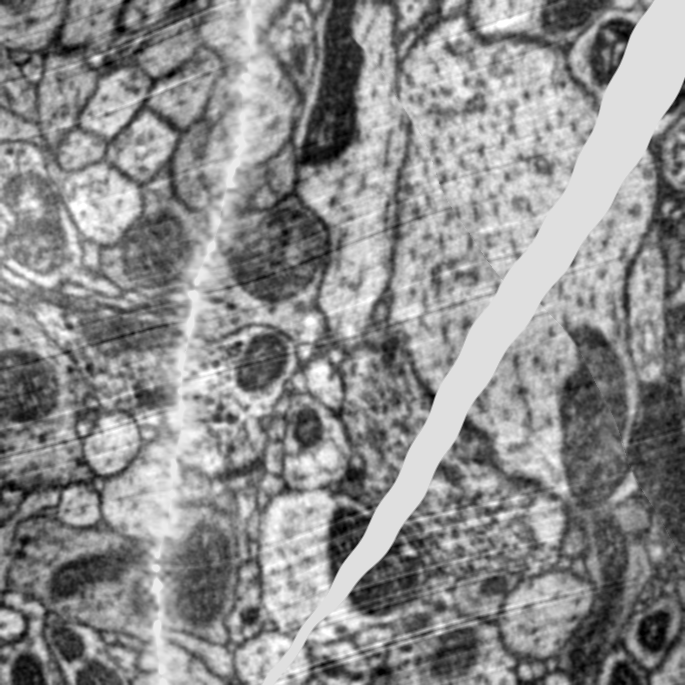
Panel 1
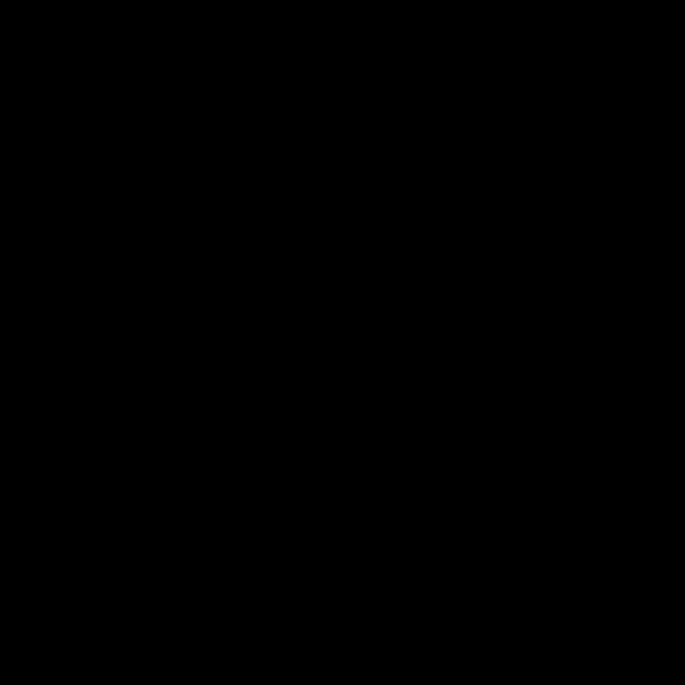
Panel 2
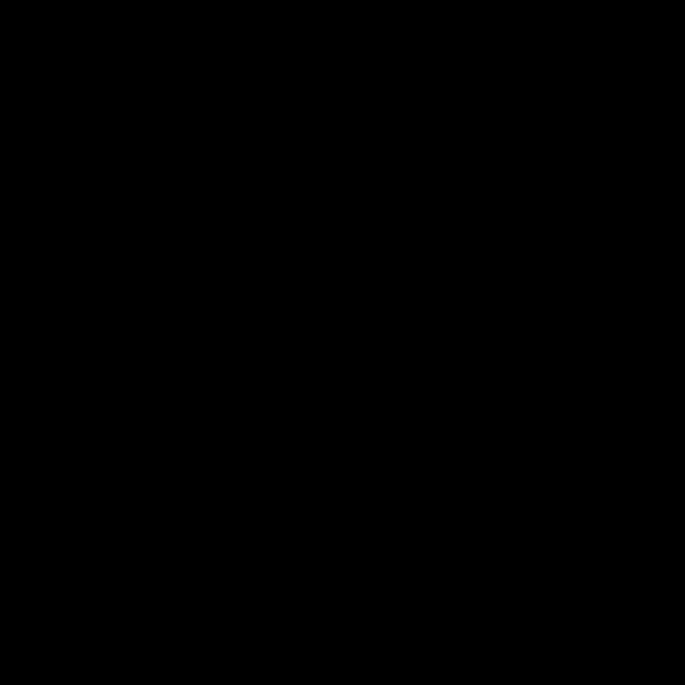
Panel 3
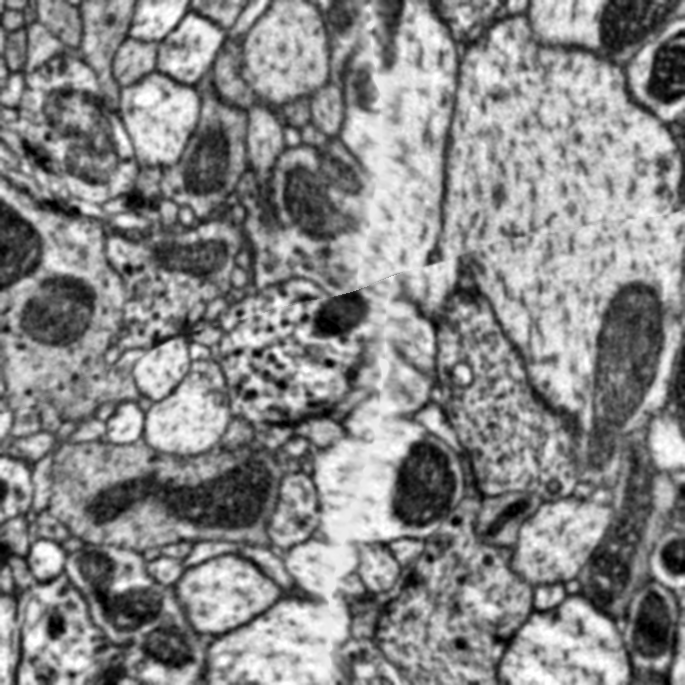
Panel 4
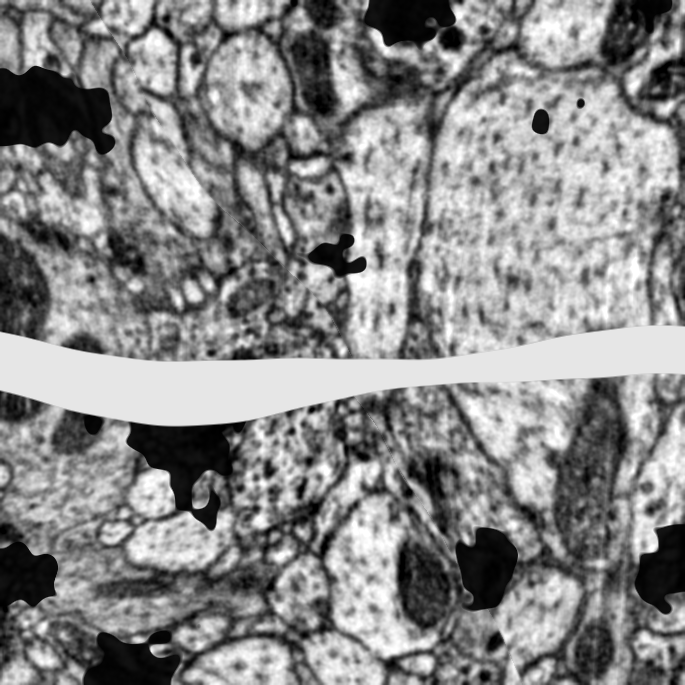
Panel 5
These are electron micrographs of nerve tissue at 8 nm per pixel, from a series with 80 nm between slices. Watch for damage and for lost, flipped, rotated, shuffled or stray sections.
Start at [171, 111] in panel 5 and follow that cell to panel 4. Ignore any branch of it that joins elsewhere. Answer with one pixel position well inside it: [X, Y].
[163, 120]

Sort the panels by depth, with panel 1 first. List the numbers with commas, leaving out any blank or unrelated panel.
1, 4, 5

